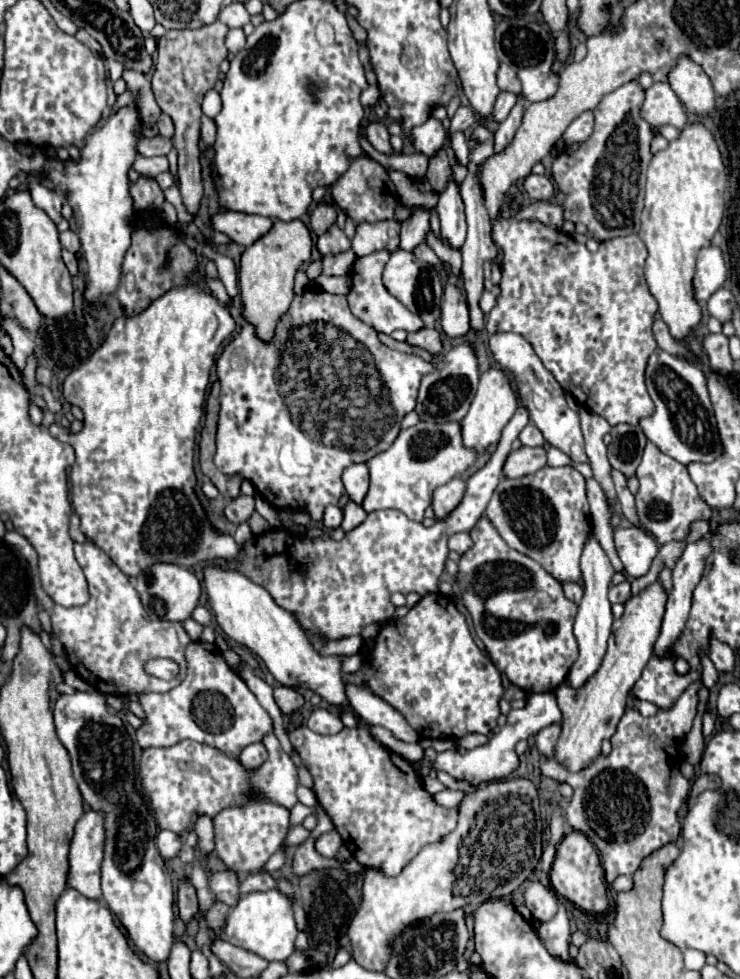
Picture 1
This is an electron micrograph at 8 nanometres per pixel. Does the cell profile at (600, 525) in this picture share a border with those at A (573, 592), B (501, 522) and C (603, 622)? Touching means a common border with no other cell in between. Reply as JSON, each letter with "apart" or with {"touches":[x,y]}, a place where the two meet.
{"A":"apart","B":{"touches":[588,505]},"C":{"touches":[604,550]}}

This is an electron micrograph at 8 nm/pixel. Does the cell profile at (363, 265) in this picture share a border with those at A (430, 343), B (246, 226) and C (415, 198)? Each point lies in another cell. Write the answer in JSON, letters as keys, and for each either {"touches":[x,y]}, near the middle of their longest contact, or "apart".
{"A":{"touches":[417,330]},"B":"apart","C":"apart"}

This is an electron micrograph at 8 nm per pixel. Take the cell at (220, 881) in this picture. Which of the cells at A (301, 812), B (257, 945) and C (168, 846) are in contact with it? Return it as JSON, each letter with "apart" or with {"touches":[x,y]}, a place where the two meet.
{"A":"apart","B":{"touches":[236,903]},"C":"apart"}

